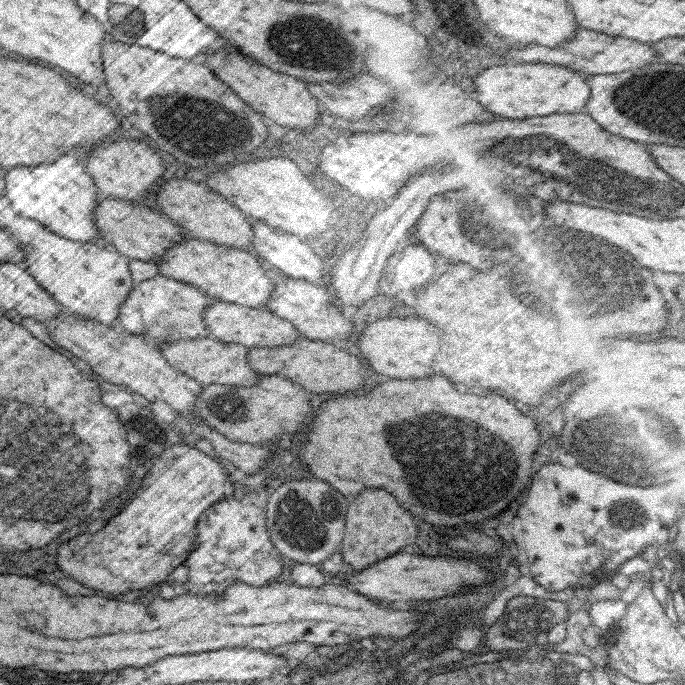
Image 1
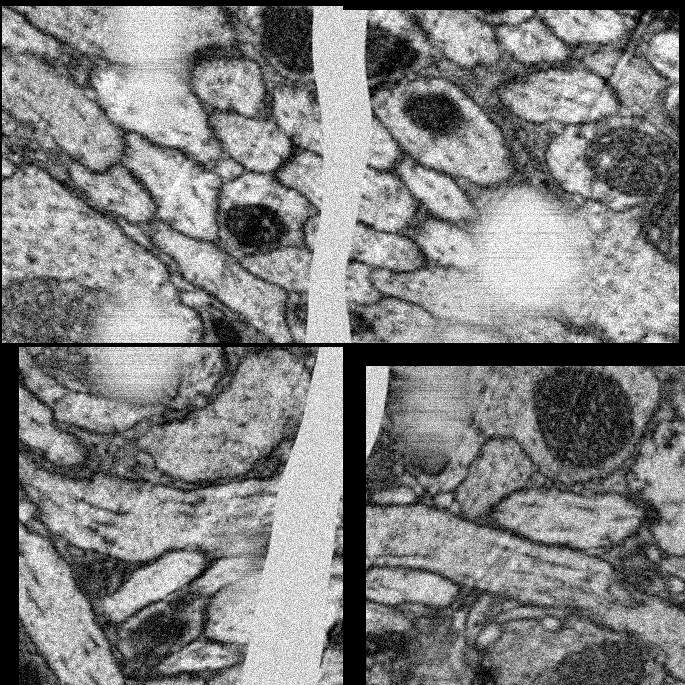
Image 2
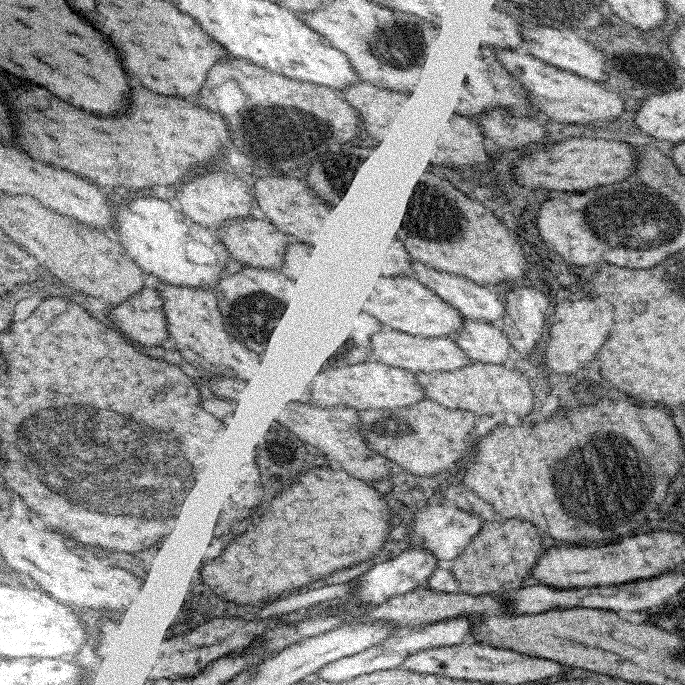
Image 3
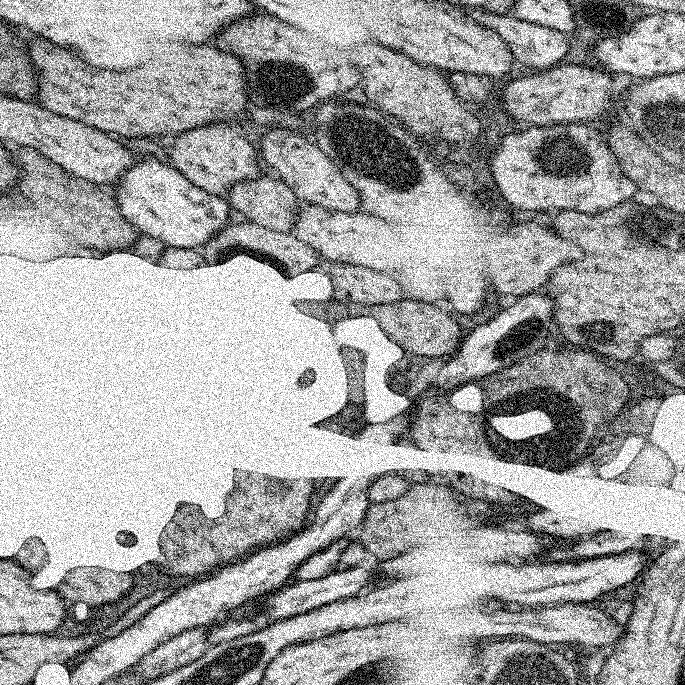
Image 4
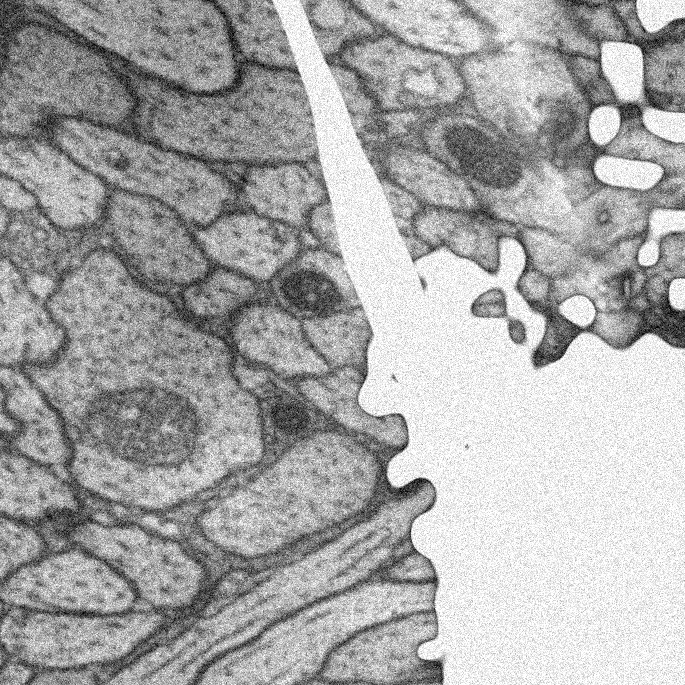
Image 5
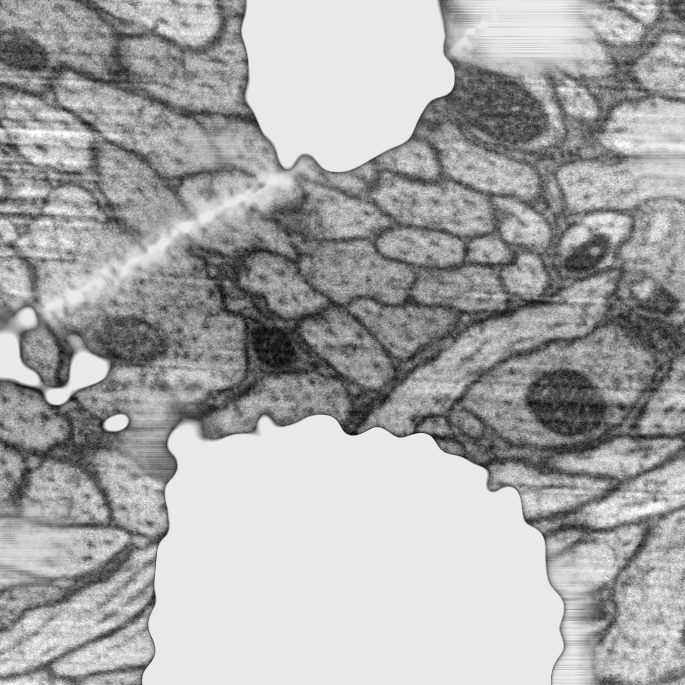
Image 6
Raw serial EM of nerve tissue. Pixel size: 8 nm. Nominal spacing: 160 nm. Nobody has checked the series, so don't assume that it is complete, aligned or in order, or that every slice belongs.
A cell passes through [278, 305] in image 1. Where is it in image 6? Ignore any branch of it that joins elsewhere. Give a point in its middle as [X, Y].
[491, 251]

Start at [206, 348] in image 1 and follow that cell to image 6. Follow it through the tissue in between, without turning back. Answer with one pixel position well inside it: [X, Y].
[342, 270]

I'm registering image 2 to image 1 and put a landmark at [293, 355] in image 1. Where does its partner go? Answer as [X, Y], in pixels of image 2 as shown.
[396, 269]

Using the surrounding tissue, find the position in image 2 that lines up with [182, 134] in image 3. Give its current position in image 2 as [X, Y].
[224, 38]

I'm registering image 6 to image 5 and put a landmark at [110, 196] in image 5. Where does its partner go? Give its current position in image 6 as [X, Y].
[62, 124]

